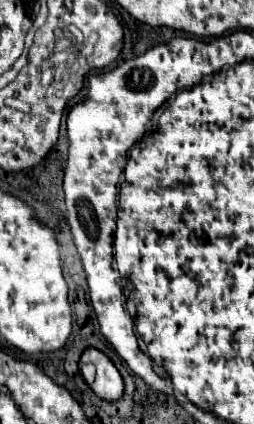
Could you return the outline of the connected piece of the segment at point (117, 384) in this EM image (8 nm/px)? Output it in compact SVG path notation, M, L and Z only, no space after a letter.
M88 348L82 354L80 364L94 364L96 366L96 380L92 384L92 390L98 398L108 400L108 402L122 398L122 394L124 394L122 376L106 354L102 354L96 348Z

